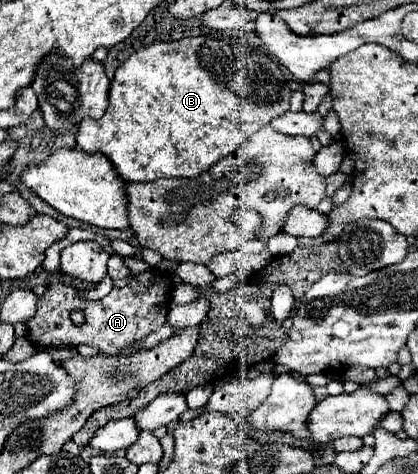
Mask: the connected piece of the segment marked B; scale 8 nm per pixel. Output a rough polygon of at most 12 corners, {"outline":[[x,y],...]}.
{"outline":[[225,32],[115,70],[77,146],[127,182],[197,178],[289,110]]}

